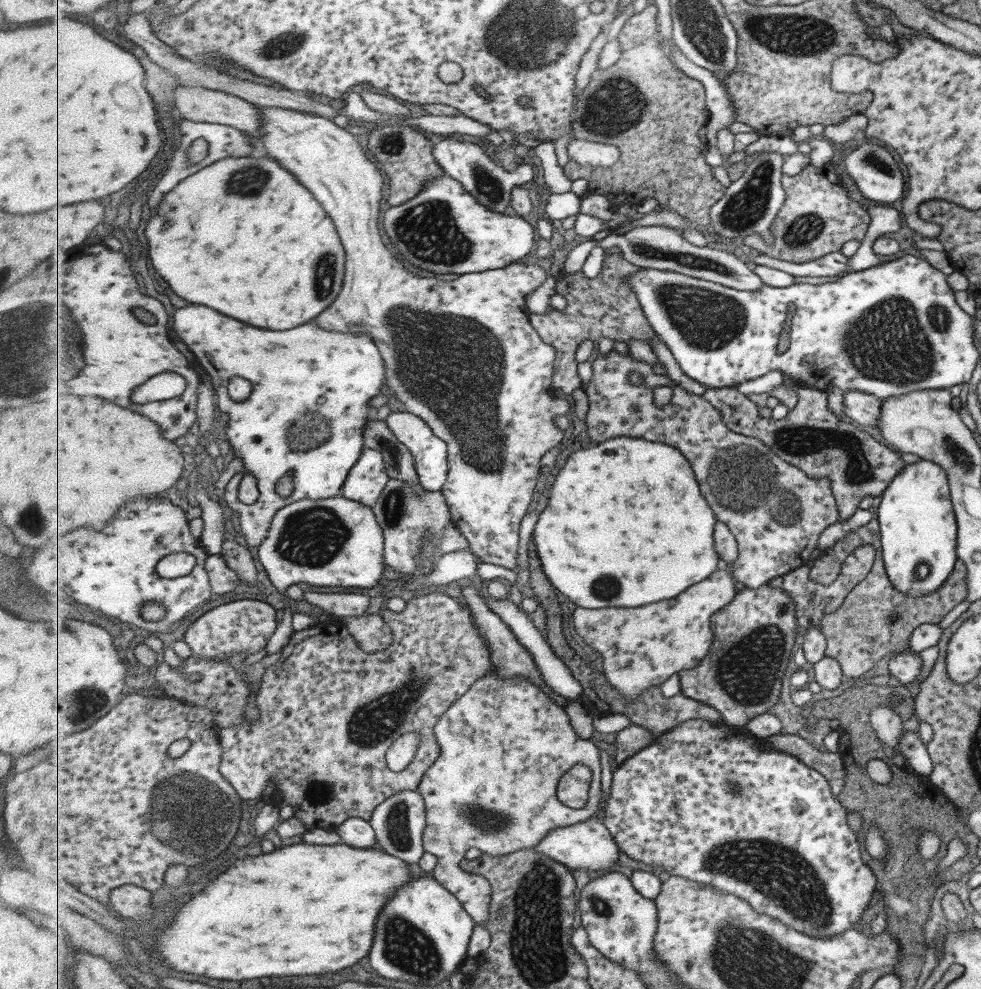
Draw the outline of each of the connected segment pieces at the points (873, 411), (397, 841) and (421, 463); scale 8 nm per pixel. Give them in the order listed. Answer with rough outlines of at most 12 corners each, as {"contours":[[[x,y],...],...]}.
{"contours":[[[843,392],[843,412],[856,424],[878,424],[880,400]],[[419,790],[387,798],[370,820],[379,848],[409,864],[427,854]],[[404,410],[385,421],[414,456],[427,492],[450,474],[448,444]]]}

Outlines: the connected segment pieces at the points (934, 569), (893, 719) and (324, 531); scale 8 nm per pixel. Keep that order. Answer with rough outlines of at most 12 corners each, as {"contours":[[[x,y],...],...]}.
{"contours":[[[905,464],[877,506],[887,578],[920,597],[957,560],[946,472]],[[889,706],[871,709],[877,739],[897,753],[903,724]],[[342,495],[273,518],[258,560],[296,584],[375,588],[386,538]]]}

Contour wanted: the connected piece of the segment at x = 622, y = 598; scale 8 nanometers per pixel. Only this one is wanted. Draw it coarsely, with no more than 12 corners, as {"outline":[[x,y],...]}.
{"outline":[[677,448],[571,454],[532,538],[578,607],[637,608],[718,571]]}

